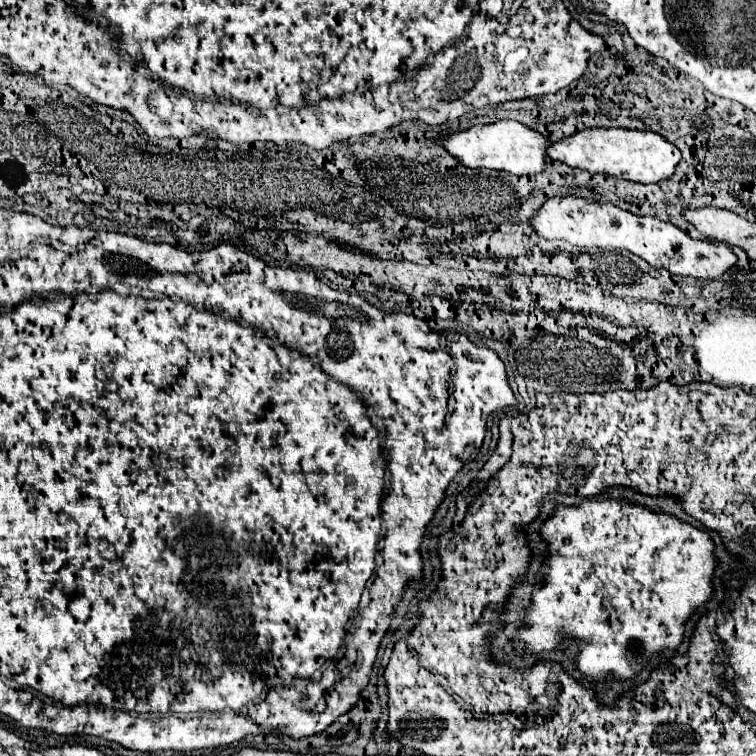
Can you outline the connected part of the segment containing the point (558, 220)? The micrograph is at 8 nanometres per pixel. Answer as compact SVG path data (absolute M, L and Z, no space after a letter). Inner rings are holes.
M578 197L548 199L532 217L532 227L544 239L562 239L578 247L626 249L648 261L652 267L664 267L674 275L686 275L694 279L720 279L738 263L732 249L724 243L698 241L672 223L664 223L654 217L638 217L614 205L588 203Z

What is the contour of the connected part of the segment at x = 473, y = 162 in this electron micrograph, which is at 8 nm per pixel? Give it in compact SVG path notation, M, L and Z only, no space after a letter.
M498 121L492 125L474 125L466 131L448 135L442 139L442 145L448 153L452 153L460 163L468 167L488 167L488 169L500 169L514 175L536 175L546 169L546 157L548 157L548 139L540 135L538 131L518 123L518 121Z

